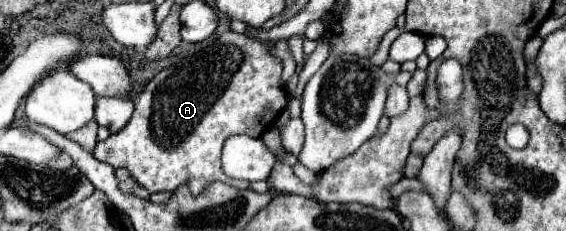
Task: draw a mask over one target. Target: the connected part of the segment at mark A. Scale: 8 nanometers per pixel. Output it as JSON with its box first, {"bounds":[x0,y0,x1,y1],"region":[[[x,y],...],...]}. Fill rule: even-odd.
{"bounds":[94,30,288,194],"region":[[[228,30],[200,52],[158,72],[144,92],[138,94],[128,126],[124,126],[118,134],[112,134],[108,140],[98,142],[94,158],[114,168],[126,168],[138,184],[148,188],[148,192],[174,192],[180,184],[188,184],[192,194],[200,194],[204,186],[214,180],[226,182],[234,188],[248,188],[250,182],[234,180],[224,174],[220,166],[220,152],[224,140],[232,134],[246,134],[252,138],[262,136],[276,124],[278,116],[286,108],[288,94],[282,86],[282,60],[272,54],[274,44],[276,42],[262,42]]]}

